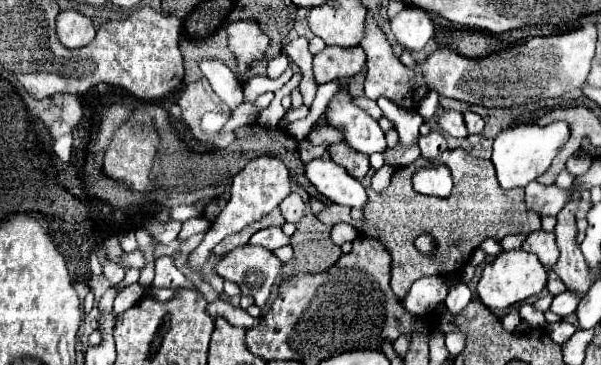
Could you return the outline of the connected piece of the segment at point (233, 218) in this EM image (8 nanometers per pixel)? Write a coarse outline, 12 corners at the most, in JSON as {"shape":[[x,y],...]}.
{"shape":[[260,156],[232,180],[232,194],[188,270],[214,246],[262,220],[290,194],[280,158]]}

